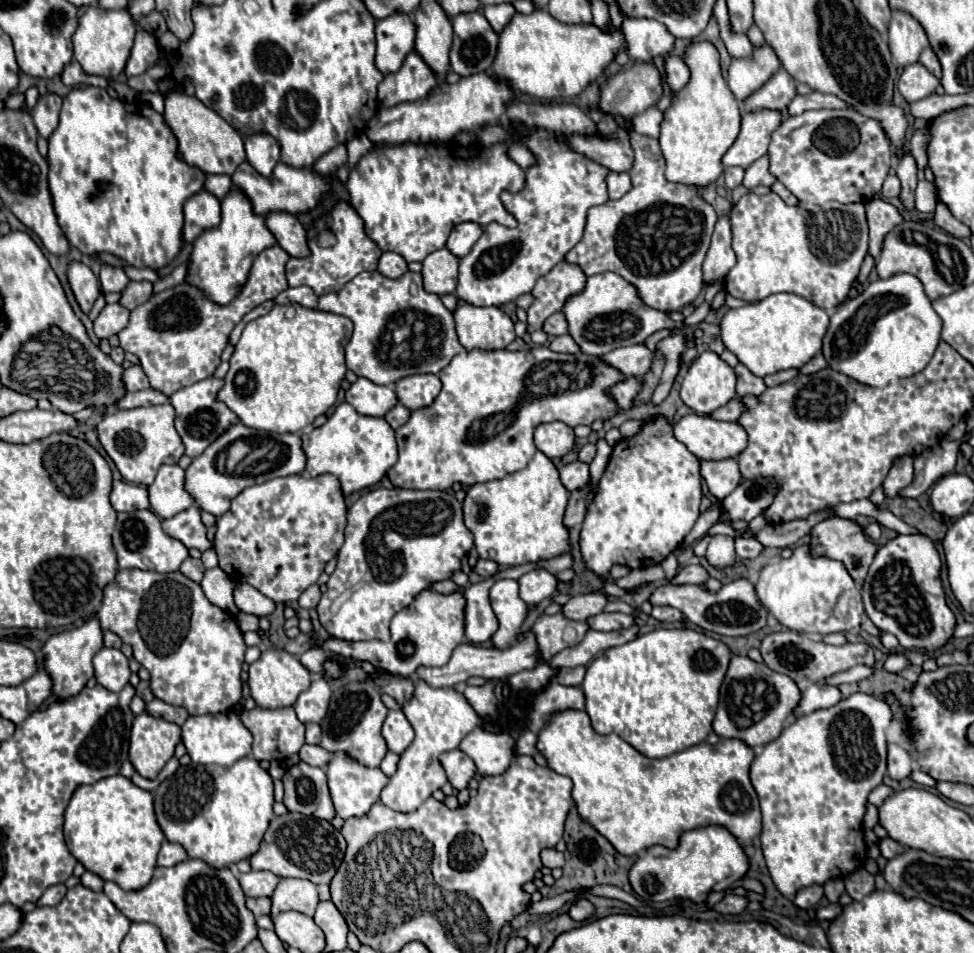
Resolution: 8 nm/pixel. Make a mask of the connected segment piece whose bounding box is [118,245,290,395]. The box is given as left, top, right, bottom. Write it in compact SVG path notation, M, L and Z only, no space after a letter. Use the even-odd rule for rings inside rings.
M268 247L262 251L248 273L246 283L240 293L226 305L218 305L206 297L202 289L190 283L180 283L172 289L154 293L146 303L130 311L128 325L118 333L120 347L134 353L140 359L144 373L154 389L172 395L196 381L212 377L220 365L224 347L228 345L232 329L242 321L242 317L256 305L274 299L278 293L288 289L284 267L290 255L280 247Z

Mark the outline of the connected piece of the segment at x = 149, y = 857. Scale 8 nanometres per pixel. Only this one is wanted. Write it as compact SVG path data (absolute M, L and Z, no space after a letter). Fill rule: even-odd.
M112 775L104 777L92 785L80 785L70 805L64 813L64 833L68 831L68 847L72 855L92 873L100 875L104 881L118 883L124 891L142 889L152 879L154 867L156 867L156 855L160 851L160 845L164 841L164 833L156 821L154 805L152 805L152 793L136 787L128 777L124 775Z

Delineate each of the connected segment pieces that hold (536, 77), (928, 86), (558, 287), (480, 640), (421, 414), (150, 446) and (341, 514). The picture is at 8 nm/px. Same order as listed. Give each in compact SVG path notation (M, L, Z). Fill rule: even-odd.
M610 3L610 29L590 25L566 25L550 17L548 11L536 9L530 15L512 17L508 29L500 33L494 75L506 79L514 91L522 91L540 99L560 99L580 95L596 81L620 51L626 51L622 33L622 13L616 3Z
M920 63L906 65L898 79L898 89L908 103L928 97L930 93L936 91L938 85L940 85L940 81L936 77L932 77L932 73L928 73L928 69L924 69L924 65L920 65Z
M560 261L550 273L538 277L534 289L532 289L532 297L534 303L530 305L528 313L528 333L534 333L538 329L542 329L544 321L556 313L564 309L564 303L582 293L586 285L586 275L578 265L572 265L568 261Z
M484 579L466 587L466 639L474 645L484 645L498 631L498 619L490 607L488 589L492 579Z
M534 347L530 351L508 351L508 349L496 349L496 351L482 351L482 349L472 349L466 355L456 355L448 367L444 367L444 371L438 373L440 381L442 381L442 391L436 397L436 401L430 407L412 411L410 419L406 425L402 425L400 429L396 429L396 443L398 443L398 461L396 465L392 465L388 469L388 479L394 487L402 487L402 489L438 489L438 491L446 491L450 489L450 485L454 483L462 483L464 487L472 487L476 483L486 483L492 479L500 479L506 477L510 473L516 473L520 469L524 469L528 465L528 461L532 459L530 449L534 449L532 443L532 435L534 429L540 423L546 421L564 421L568 427L576 427L576 425L592 425L596 419L602 421L610 421L614 415L618 415L618 403L612 395L608 395L610 387L614 387L620 381L626 381L628 377L618 371L616 367L608 365L604 359L594 357L594 355L586 355L586 353L576 353L576 355L568 355L568 353L554 353L548 347Z
M170 403L110 413L98 423L98 439L120 475L136 485L150 485L160 465L178 463L184 455L184 443L174 429L174 409Z
M292 475L280 477L276 481L266 481L262 485L252 485L232 501L228 513L218 519L218 531L214 537L214 549L218 553L220 567L228 573L232 581L248 583L262 591L276 603L296 601L300 593L316 583L326 563L338 553L344 543L346 527L346 501L340 481L334 475L306 477Z

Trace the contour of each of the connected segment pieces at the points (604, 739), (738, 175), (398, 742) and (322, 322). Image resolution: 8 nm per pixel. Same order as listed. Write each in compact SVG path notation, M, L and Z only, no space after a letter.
M566 709L566 711L556 711L548 717L544 729L538 733L536 749L546 759L548 769L572 779L574 783L572 799L576 803L582 821L586 821L602 837L606 837L620 855L636 855L652 845L676 847L676 841L682 831L704 825L726 827L730 833L736 835L736 839L742 845L750 843L756 835L760 835L762 821L760 821L758 795L748 777L754 751L742 741L730 739L730 741L720 741L716 745L700 743L664 759L650 759L638 753L636 749L632 749L632 745L628 745L618 735L598 735L592 729L586 711Z
M726 167L724 169L724 179L726 179L726 187L734 189L742 183L744 179L744 169L742 167Z
M390 711L388 713L384 727L382 727L382 735L388 743L388 749L392 753L398 753L398 755L402 751L406 751L406 747L410 747L414 741L414 729L402 711Z
M274 305L270 313L250 321L244 327L242 337L236 343L236 351L230 359L230 371L224 377L224 387L218 393L220 401L224 401L238 415L238 419L252 429L298 433L306 425L312 425L318 415L324 415L336 403L338 389L344 381L344 347L352 335L352 321L344 315L308 309L302 305L294 305L294 309L294 317L286 317L288 307Z

